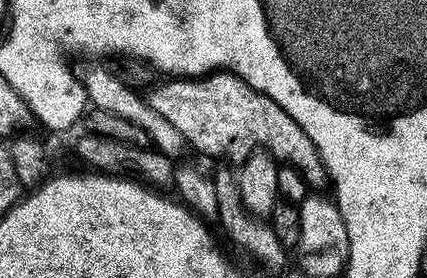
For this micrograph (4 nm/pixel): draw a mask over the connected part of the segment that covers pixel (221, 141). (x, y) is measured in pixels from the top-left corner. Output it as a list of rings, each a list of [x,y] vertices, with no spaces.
[[[228,70],[200,76],[173,76],[147,94],[149,107],[168,120],[183,135],[186,143],[209,158],[226,158],[240,164],[256,150],[266,150],[278,163],[294,166],[310,188],[321,188],[330,181],[319,148],[271,96],[247,85]]]

